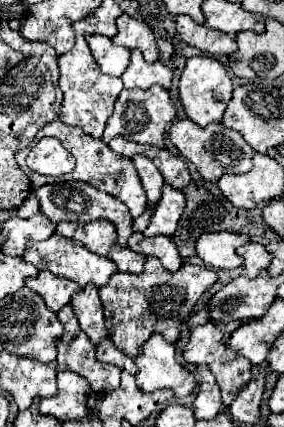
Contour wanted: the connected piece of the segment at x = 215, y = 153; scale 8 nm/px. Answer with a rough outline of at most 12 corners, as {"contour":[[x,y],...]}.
{"contour":[[220,122],[168,136],[208,182],[252,168],[252,146]]}

